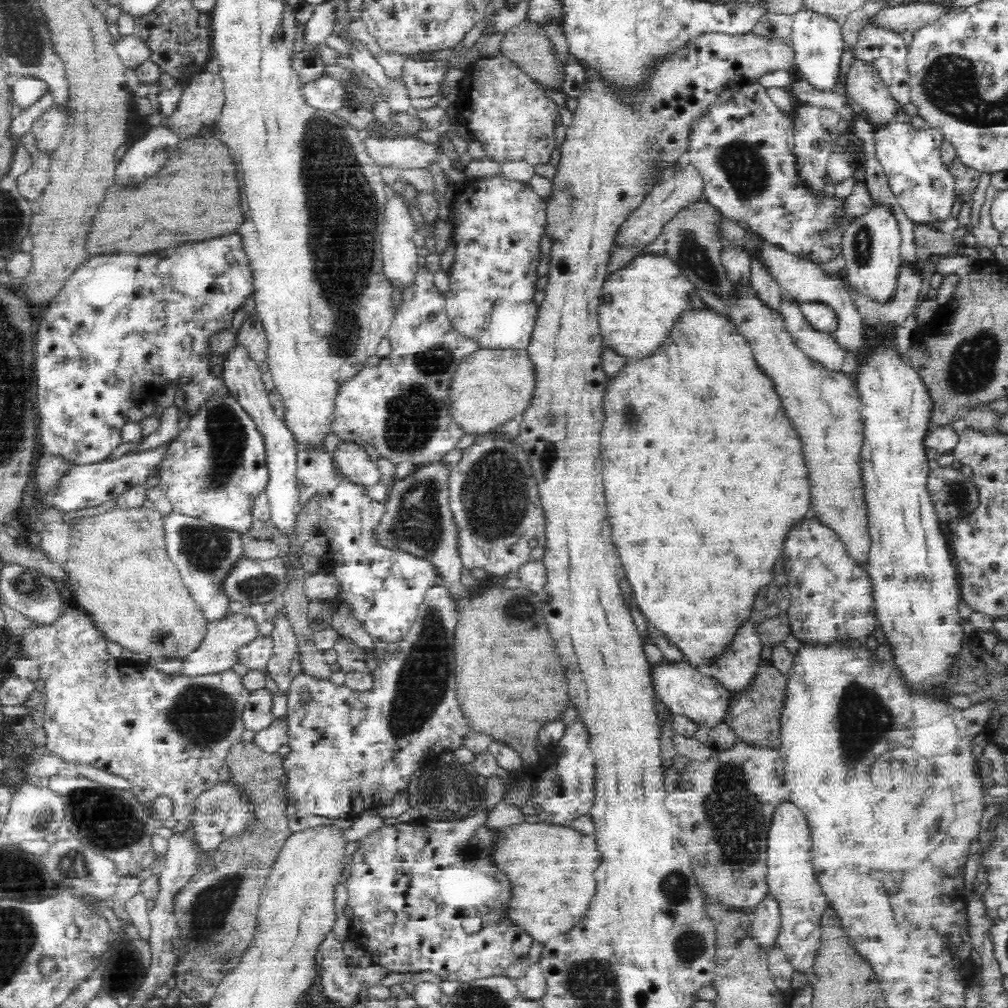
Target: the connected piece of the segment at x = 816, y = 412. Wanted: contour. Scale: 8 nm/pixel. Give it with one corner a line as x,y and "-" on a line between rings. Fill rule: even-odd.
703,197
700,201
680,208
674,218
664,225
660,236
655,238
644,252
658,254
672,260
676,266
680,267
682,274
688,278
694,288
703,288
720,298
718,307
738,327
739,333
750,344
760,370
764,370
768,374
768,378
772,378
772,382
780,394
784,411
799,437
805,466
808,470
811,504
815,507
815,518
828,526
845,544
848,554
860,567
865,568
869,559
870,540
866,524
866,507
860,497
859,453
863,439
863,423
860,419
860,404
853,379
847,373
832,372
808,358
807,354
804,354
800,347
795,345
794,338
788,332
786,319
781,309
768,306
759,297
750,280
741,282
741,280
735,280
728,276
721,261
721,250
724,246
723,220
724,216
720,210
712,206
706,197

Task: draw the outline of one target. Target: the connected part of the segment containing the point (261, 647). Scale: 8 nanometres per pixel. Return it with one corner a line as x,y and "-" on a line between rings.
256,637
248,644
238,647
236,650
236,663
246,666
248,671
258,671
264,674
265,688
277,690
274,679
270,677
267,662
272,656
272,639
270,637

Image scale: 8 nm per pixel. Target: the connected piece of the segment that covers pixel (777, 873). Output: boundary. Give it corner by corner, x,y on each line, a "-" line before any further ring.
792,801
780,802
772,812
767,832
767,886
769,892
776,897
776,901
780,904
781,926
776,944
784,951
786,958
790,961
790,966
800,974
810,974
814,966
821,936
820,918
827,906
824,892
816,879
812,857
810,831
806,815

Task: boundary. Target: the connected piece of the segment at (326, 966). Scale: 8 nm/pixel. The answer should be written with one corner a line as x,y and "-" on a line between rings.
332,930
323,935
318,946
322,955
323,994
334,1002
334,1006
353,1006
361,999
364,989
361,983
376,985
388,973
382,967
371,964
368,968
355,970
343,954
343,942

